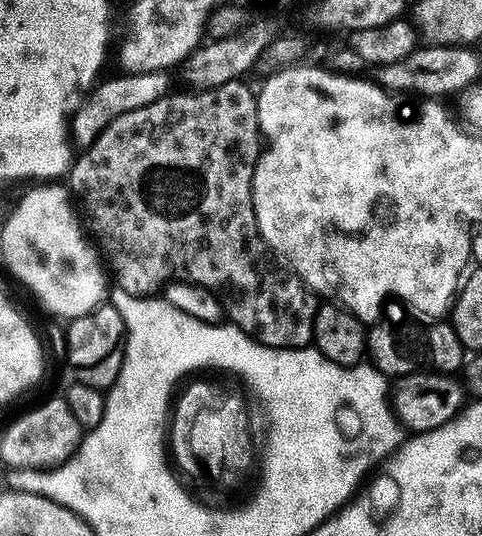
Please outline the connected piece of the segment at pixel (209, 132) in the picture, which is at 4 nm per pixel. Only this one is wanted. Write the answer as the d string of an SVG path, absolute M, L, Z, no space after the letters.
M234 80L210 90L185 92L189 94L170 93L168 96L155 100L143 108L135 108L131 112L111 120L111 124L107 124L107 128L103 128L101 135L90 146L84 147L78 153L81 154L78 158L76 155L75 161L69 167L67 186L79 199L79 206L83 214L83 209L85 209L86 215L84 214L84 217L87 219L88 229L91 234L91 229L93 229L94 235L92 234L92 237L95 239L108 269L111 271L112 281L113 278L117 281L115 283L116 289L138 296L153 296L162 287L174 280L190 282L196 286L207 288L212 294L217 295L221 299L221 305L225 307L228 321L232 325L238 326L250 338L260 340L264 346L278 346L281 350L300 350L308 347L313 341L313 329L315 328L319 298L296 274L285 268L280 270L279 267L272 266L265 259L267 247L265 241L261 239L261 233L257 227L255 208L253 207L253 173L263 149L263 135L257 120L257 94L254 91L249 91L243 83L244 81Z

